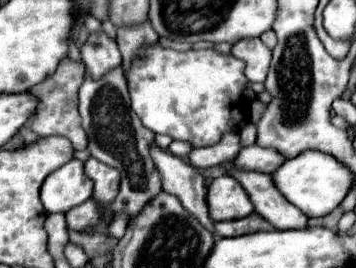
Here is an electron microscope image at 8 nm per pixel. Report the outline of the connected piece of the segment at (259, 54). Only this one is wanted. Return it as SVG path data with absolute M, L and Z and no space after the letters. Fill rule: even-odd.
M254 37L254 39L242 39L238 43L232 45L232 51L230 51L236 59L242 59L246 63L244 67L244 75L250 83L256 83L256 81L264 81L266 79L266 73L268 73L268 65L270 65L270 49L266 49L266 45ZM266 51L268 51L268 57L266 57Z

